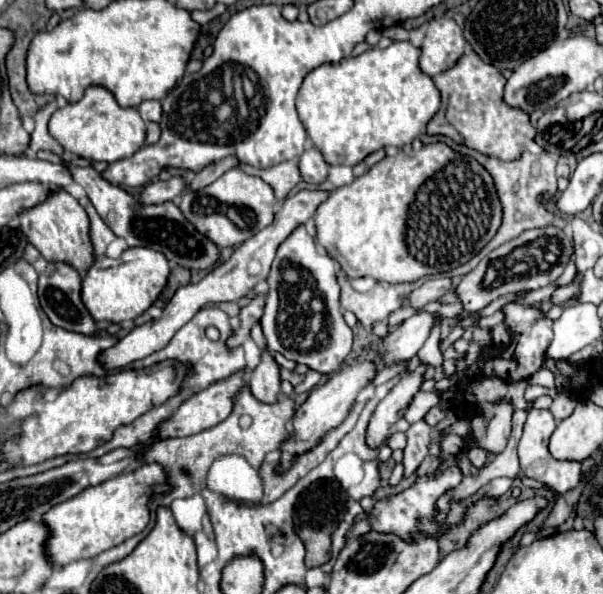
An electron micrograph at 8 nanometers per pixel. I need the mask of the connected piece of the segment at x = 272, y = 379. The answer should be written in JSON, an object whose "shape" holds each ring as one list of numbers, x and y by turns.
{"shape":[[264,351,258,367,250,371,248,387,262,403,276,403,280,395,280,367,274,363,270,351]]}

